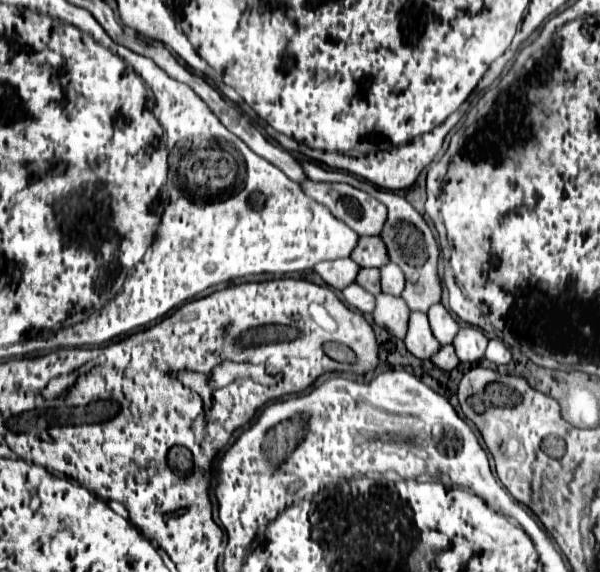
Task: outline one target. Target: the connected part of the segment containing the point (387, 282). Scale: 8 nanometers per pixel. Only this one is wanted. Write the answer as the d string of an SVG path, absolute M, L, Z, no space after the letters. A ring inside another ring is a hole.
M391 262L381 268L381 290L393 296L399 296L403 290L403 272Z

